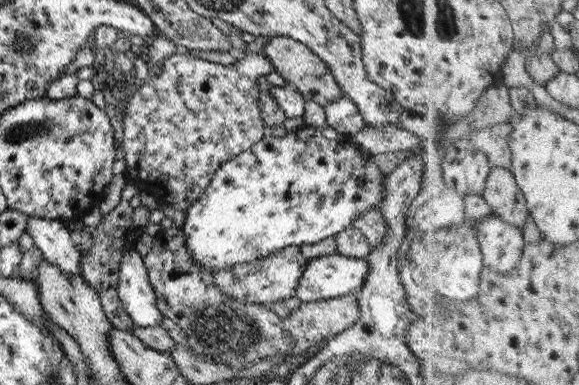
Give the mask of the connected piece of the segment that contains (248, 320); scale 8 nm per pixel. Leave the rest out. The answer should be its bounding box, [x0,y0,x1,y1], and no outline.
[142,224,292,368]

